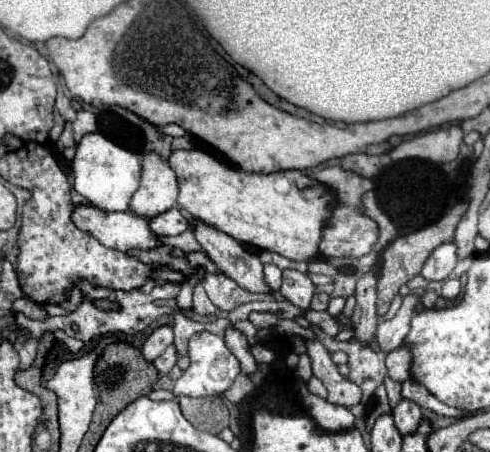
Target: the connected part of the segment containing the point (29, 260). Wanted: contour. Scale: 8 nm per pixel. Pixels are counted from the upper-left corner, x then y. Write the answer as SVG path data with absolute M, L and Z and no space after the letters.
M24 142L18 152L28 154L28 160L18 162L18 186L28 186L32 198L24 204L22 226L18 236L18 282L22 292L38 304L62 304L70 298L70 290L80 282L88 280L98 286L108 286L110 290L136 290L148 280L178 282L196 286L204 278L204 268L196 268L190 274L174 270L170 266L152 266L132 258L126 252L106 248L92 234L78 230L72 222L74 204L70 200L70 184L66 174L56 164L52 152L38 142Z

